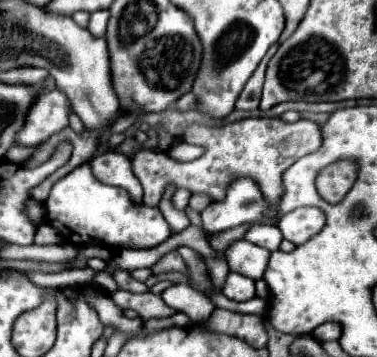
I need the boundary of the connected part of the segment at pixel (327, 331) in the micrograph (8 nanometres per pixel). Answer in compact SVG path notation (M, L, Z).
M322 323L316 331L312 331L312 337L316 341L334 341L334 339L340 339L340 333L342 333L342 327L338 323Z

